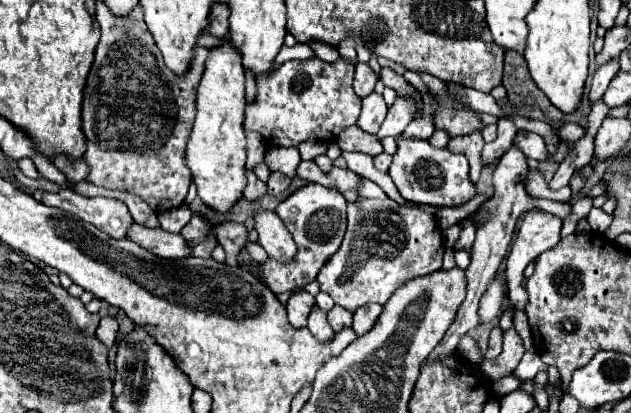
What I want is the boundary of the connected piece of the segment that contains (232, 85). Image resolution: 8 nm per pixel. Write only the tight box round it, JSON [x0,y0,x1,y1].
[187,41,245,211]

